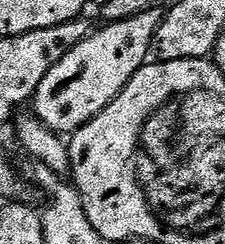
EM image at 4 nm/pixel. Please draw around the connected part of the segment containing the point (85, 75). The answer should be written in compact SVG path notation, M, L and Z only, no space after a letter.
M143 17L127 18L124 22L101 25L101 30L93 29L87 38L70 48L70 52L66 52L66 56L62 56L62 60L58 60L58 64L54 64L50 72L46 72L46 80L38 84L34 99L35 117L40 118L42 124L46 124L46 128L50 128L55 134L71 136L94 116L98 116L98 112L105 110L120 95L122 88L126 88L134 72L138 72L149 61L154 30L151 25L144 26L144 21Z

